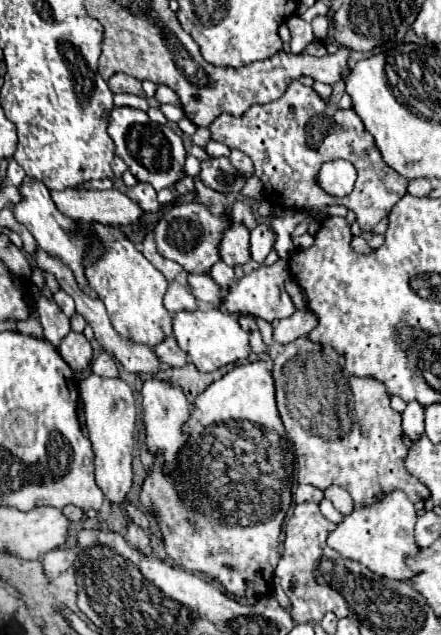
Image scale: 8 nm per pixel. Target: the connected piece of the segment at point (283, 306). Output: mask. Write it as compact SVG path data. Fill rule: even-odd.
M279 260L273 266L261 266L257 270L253 270L251 274L243 276L225 296L223 300L223 312L231 312L231 314L251 314L257 318L263 318L267 322L273 320L281 320L291 316L297 308L291 300L291 296L285 292L285 280L289 278L289 264L285 260Z

